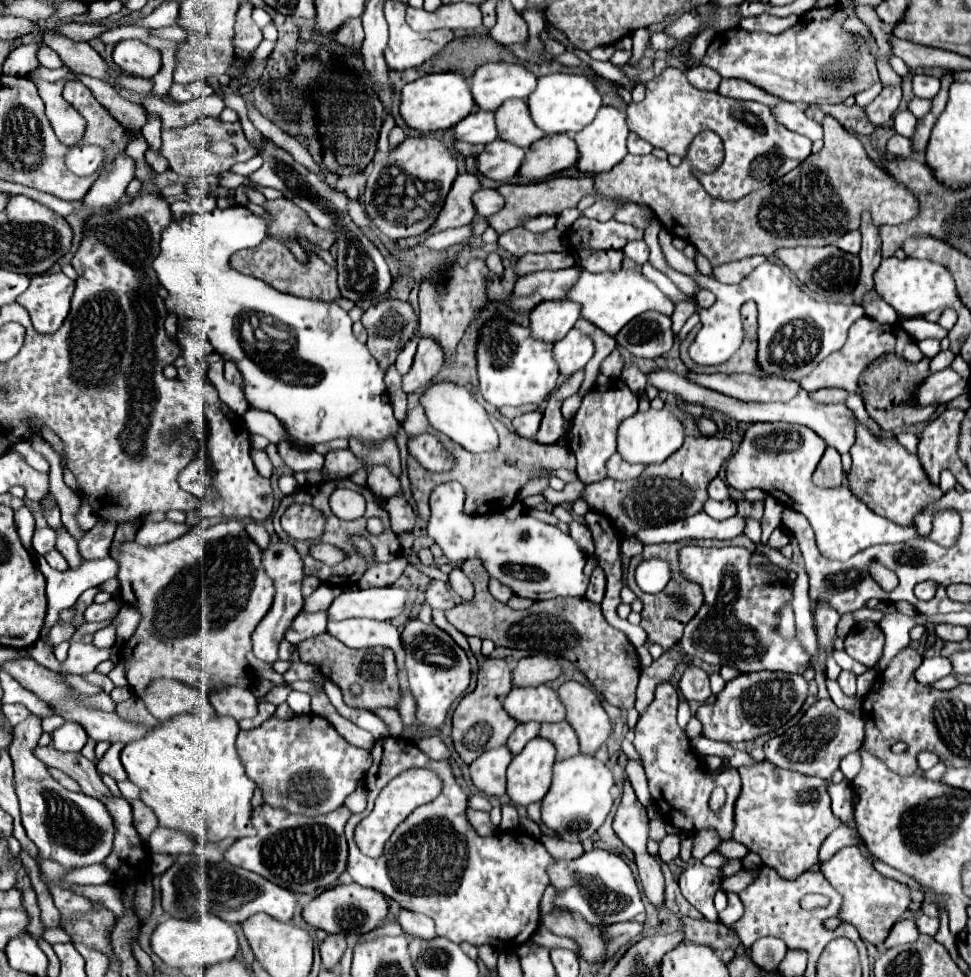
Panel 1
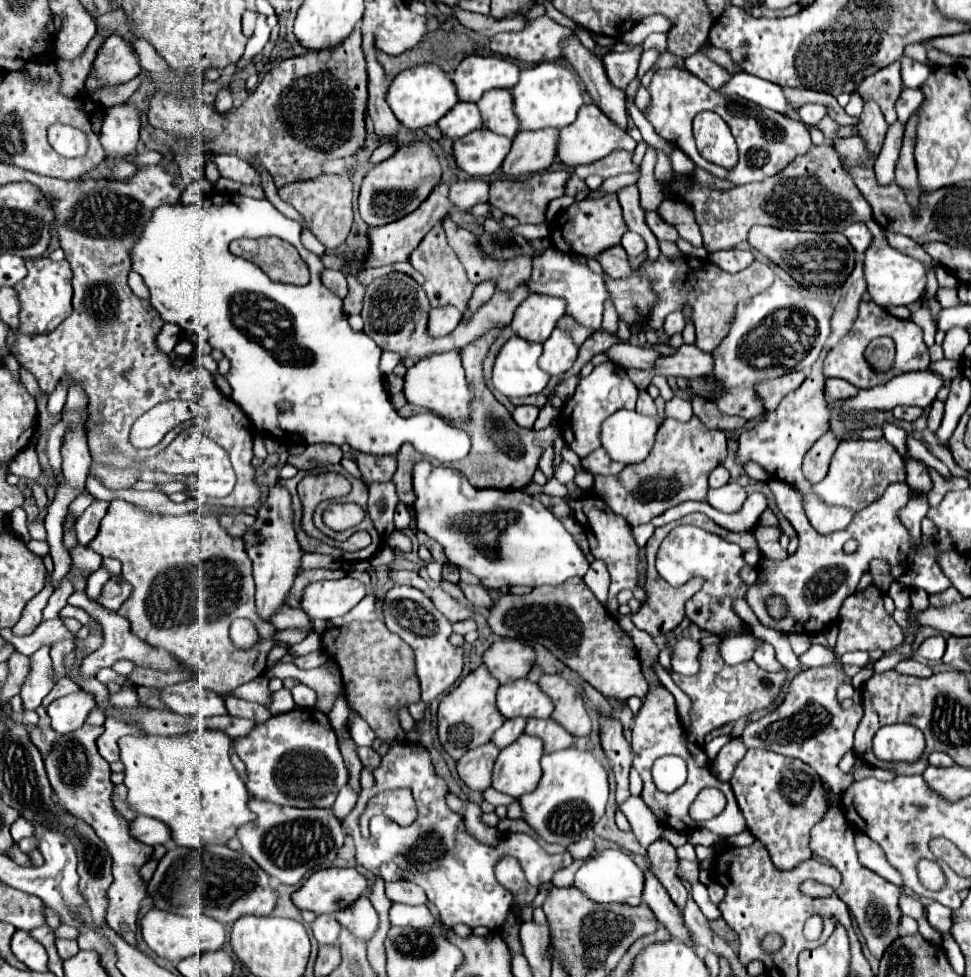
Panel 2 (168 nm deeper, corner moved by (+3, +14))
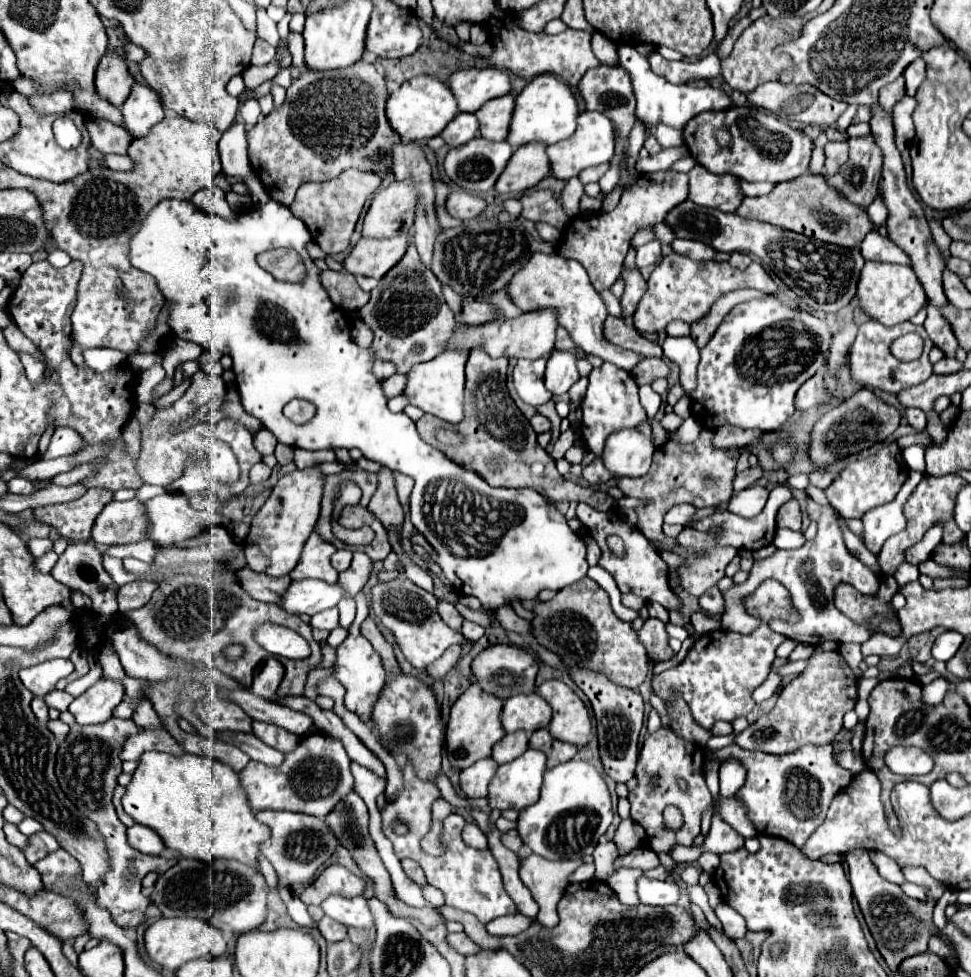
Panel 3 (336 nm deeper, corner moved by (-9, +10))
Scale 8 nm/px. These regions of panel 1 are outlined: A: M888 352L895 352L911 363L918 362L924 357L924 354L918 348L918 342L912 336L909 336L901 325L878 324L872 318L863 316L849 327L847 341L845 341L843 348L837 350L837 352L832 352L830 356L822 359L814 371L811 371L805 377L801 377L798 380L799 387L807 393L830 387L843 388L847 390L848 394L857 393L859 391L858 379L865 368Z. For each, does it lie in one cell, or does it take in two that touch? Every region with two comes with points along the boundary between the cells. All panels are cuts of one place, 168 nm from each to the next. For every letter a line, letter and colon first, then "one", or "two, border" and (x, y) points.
A: one

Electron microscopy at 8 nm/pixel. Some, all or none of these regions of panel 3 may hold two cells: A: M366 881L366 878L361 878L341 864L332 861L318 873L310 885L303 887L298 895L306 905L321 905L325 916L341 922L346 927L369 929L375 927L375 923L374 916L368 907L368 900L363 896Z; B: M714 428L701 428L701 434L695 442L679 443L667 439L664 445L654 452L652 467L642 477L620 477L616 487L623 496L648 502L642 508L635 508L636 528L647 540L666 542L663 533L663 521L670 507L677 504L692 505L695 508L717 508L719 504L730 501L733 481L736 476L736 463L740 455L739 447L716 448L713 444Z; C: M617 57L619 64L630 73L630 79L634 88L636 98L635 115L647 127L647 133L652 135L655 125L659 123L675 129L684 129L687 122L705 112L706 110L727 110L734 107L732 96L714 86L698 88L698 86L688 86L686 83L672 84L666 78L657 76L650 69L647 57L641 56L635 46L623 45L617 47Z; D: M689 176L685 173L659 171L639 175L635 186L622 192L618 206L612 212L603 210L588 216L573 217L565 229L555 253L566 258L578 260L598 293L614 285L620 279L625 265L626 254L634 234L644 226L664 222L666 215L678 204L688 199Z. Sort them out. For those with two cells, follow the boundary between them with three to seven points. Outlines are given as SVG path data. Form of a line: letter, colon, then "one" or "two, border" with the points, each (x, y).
A: two, border (362, 896), (344, 897), (340, 894), (331, 894), (321, 904)
B: one
C: one
D: one

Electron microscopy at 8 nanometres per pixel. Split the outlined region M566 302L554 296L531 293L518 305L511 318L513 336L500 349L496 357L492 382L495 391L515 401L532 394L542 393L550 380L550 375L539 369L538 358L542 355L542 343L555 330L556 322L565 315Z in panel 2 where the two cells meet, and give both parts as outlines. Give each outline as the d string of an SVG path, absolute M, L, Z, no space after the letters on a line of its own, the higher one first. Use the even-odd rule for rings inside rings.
M531 293L518 305L511 318L510 328L513 336L518 336L530 343L542 344L555 330L556 322L565 315L566 302L554 296Z
M518 336L509 338L495 360L491 380L495 391L513 401L542 393L550 380L550 375L538 366L542 351L542 344L527 342Z

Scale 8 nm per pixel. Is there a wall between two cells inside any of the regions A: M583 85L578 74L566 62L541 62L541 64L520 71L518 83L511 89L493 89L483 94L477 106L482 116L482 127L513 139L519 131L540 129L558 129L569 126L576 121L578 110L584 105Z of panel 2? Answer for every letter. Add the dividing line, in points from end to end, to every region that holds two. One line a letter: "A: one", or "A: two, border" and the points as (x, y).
A: two, border (509, 89), (512, 98), (513, 114), (517, 119), (519, 130)

